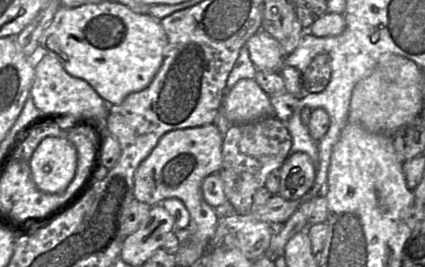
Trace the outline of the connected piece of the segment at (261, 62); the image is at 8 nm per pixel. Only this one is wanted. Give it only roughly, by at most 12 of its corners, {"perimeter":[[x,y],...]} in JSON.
{"perimeter":[[263,30],[246,42],[257,70],[280,72],[285,53]]}

